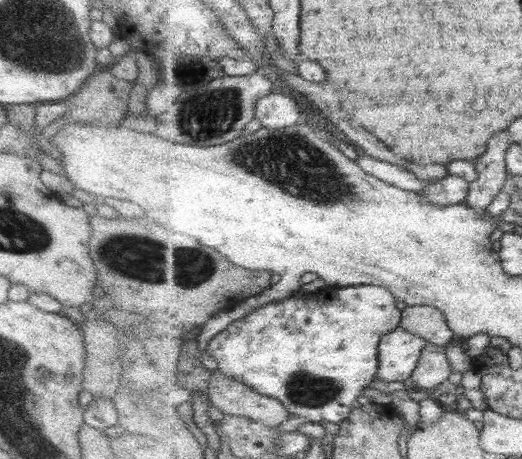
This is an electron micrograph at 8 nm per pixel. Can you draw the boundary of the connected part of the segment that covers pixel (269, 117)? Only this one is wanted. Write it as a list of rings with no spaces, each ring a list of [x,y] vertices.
[[[273,92],[257,102],[255,120],[259,120],[262,127],[286,129],[301,124],[303,112],[300,104],[290,95]]]

